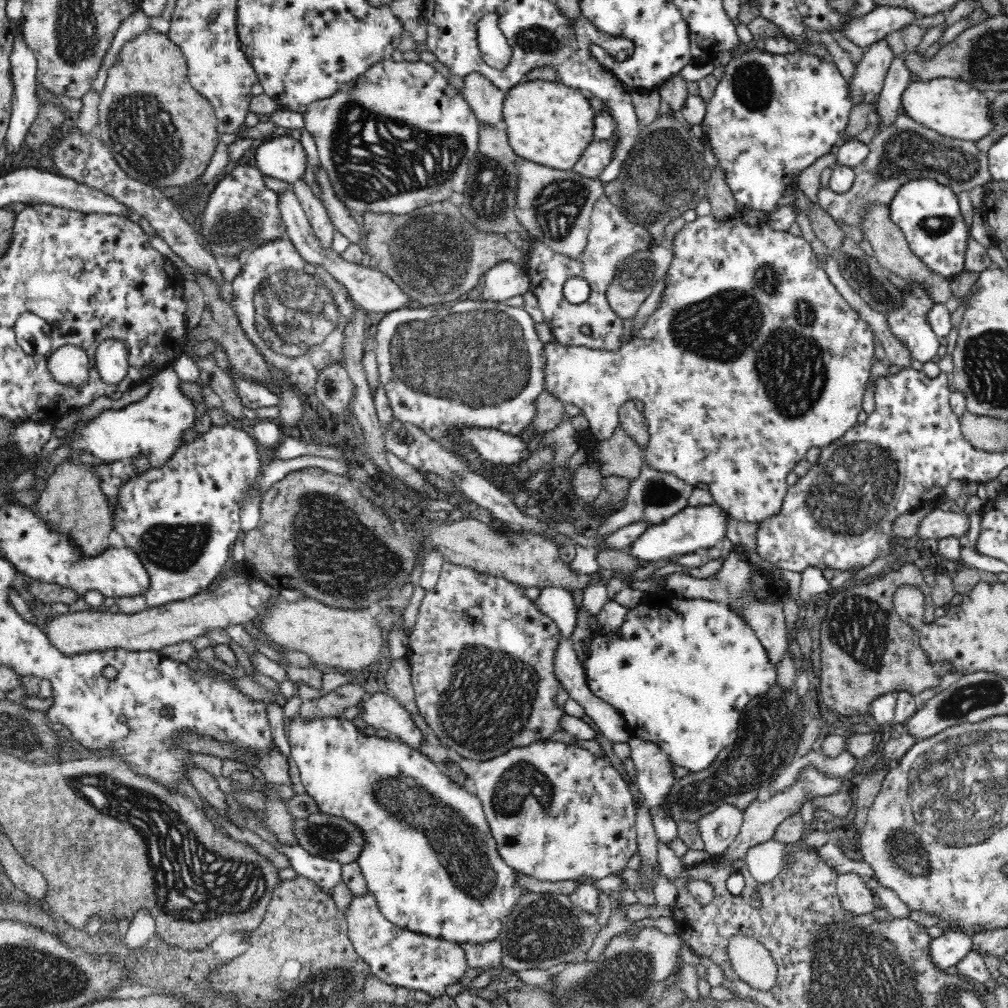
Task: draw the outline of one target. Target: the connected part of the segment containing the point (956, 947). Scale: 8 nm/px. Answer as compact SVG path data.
M946 926L946 930L930 944L930 955L943 971L952 970L972 952L972 933Z

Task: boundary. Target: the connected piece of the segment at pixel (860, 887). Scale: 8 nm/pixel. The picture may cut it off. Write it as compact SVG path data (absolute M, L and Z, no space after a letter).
M840 873L837 876L837 895L845 909L854 915L872 912L874 893L858 873Z

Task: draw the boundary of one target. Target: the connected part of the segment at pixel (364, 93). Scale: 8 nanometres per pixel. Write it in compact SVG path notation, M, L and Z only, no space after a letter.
M392 58L373 64L362 76L359 76L351 85L343 87L332 98L316 100L307 106L306 112L301 114L304 119L304 129L315 142L319 154L321 168L327 174L329 185L334 196L352 214L388 214L406 215L416 209L449 200L454 192L463 193L466 188L469 163L474 158L479 141L479 132L482 130L479 119L472 112L469 104L464 100L461 92L448 85L446 80L432 69L431 65L417 61L415 63L402 61L395 62Z

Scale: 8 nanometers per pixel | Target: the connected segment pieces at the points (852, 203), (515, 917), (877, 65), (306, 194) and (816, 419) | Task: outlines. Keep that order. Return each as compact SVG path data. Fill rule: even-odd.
M903 113L898 116L894 126L875 134L868 145L868 156L862 164L855 166L854 184L846 194L836 194L823 187L816 191L818 204L830 213L834 220L859 226L868 203L888 204L898 187L909 180L935 180L950 187L956 195L960 192L972 192L978 186L984 187L995 182L990 173L988 155L980 151L974 141L940 136L933 130L916 124Z
M560 892L522 893L508 915L508 920L498 931L502 956L499 963L516 970L548 970L556 964L579 961L594 944L602 926L596 913L584 911L574 904L569 895Z
M884 40L863 52L862 59L855 64L854 72L847 81L853 104L862 104L882 92L883 84L894 58Z
M301 180L292 184L296 196L303 206L308 222L314 231L314 237L318 241L318 245L326 251L332 251L334 232L337 228L328 216L328 212L323 203L318 202L316 196L312 194L311 187L304 185Z
M714 215L698 216L695 221L687 222L674 233L672 244L672 263L664 280L664 290L660 306L648 316L639 334L618 352L590 350L584 346L564 346L557 341L545 342L541 346L543 353L544 391L551 394L562 404L576 406L578 414L589 422L590 431L599 440L612 436L618 425L619 408L625 400L636 398L645 404L645 420L648 426L648 440L644 448L643 464L656 472L673 474L676 478L691 486L693 490L708 486L709 493L718 506L721 506L732 518L739 522L764 523L778 517L788 494L786 478L794 471L796 464L804 460L808 450L826 448L840 440L850 428L857 425L856 418L862 411L862 393L870 375L870 361L874 356L873 330L862 321L832 285L824 267L812 253L812 248L803 238L796 238L788 231L772 228L762 221L752 226L740 217L718 221Z

